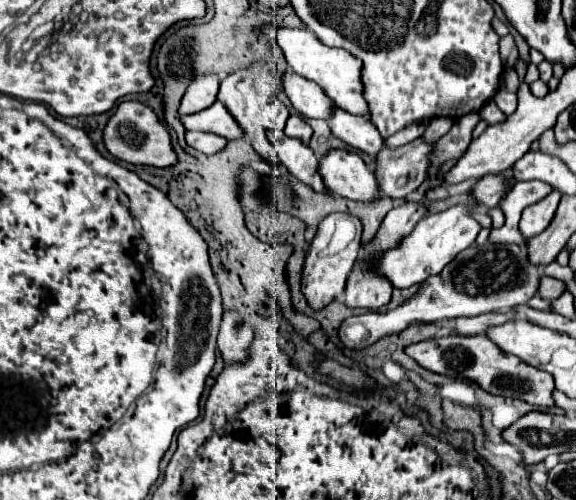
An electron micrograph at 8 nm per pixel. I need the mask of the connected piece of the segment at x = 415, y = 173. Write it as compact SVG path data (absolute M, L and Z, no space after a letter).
M415 140L399 148L381 148L373 170L379 192L389 198L407 198L415 192L425 180L431 150L433 146L423 140Z

